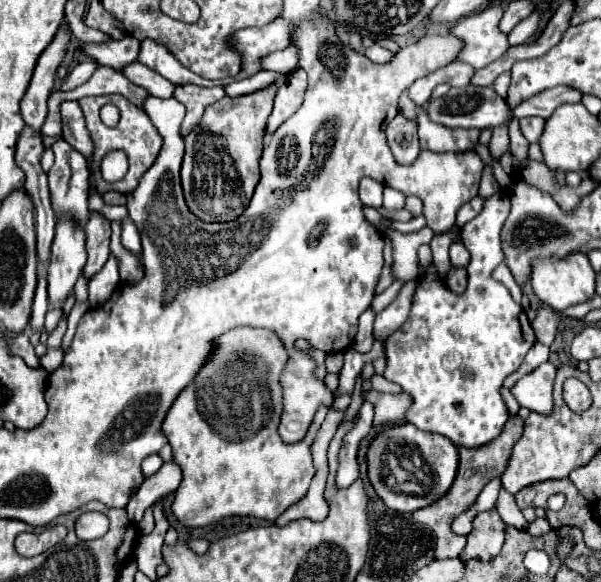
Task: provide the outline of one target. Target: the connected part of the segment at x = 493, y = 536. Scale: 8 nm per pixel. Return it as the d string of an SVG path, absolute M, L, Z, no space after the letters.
M495 508L479 513L474 518L474 529L468 535L468 543L466 549L460 553L460 559L462 561L494 559L502 549L504 533L506 533L506 523L502 521Z

